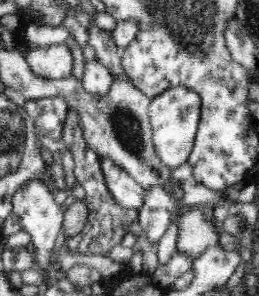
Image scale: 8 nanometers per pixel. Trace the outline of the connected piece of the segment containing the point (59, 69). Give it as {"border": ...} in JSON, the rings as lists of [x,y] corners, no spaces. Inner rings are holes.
{"border":[[[66,44],[34,47],[24,55],[30,69],[44,79],[65,79],[72,74],[72,52]]]}

